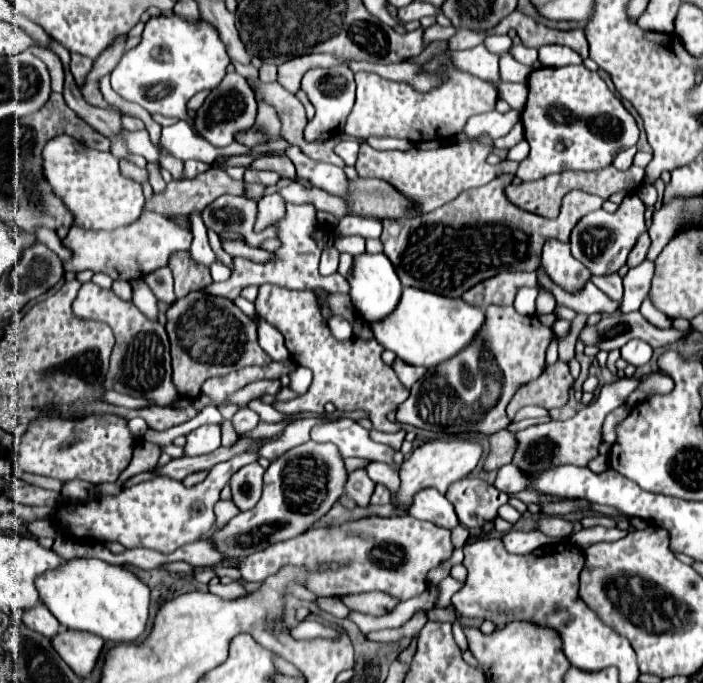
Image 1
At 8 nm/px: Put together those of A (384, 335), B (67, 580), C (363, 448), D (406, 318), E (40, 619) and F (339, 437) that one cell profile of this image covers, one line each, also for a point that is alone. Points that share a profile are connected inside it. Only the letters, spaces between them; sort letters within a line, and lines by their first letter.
A D
B
C F
E

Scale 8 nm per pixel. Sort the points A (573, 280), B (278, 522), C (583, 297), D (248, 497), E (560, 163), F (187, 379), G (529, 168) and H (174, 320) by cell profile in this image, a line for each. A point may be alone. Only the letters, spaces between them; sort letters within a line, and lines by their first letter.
A
B
C
D
E G
F H

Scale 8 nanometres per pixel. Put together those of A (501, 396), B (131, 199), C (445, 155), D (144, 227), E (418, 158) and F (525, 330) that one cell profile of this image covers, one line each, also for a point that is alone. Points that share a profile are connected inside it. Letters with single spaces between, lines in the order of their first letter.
A F
B
C E
D

